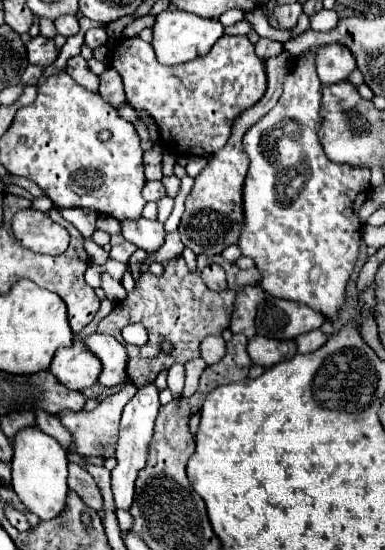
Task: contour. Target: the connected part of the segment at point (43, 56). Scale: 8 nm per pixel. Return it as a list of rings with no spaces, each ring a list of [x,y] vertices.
[[[35,36],[29,44],[27,44],[27,54],[29,54],[29,62],[33,66],[49,66],[55,62],[57,58],[57,50],[53,40],[47,40],[45,36]]]

